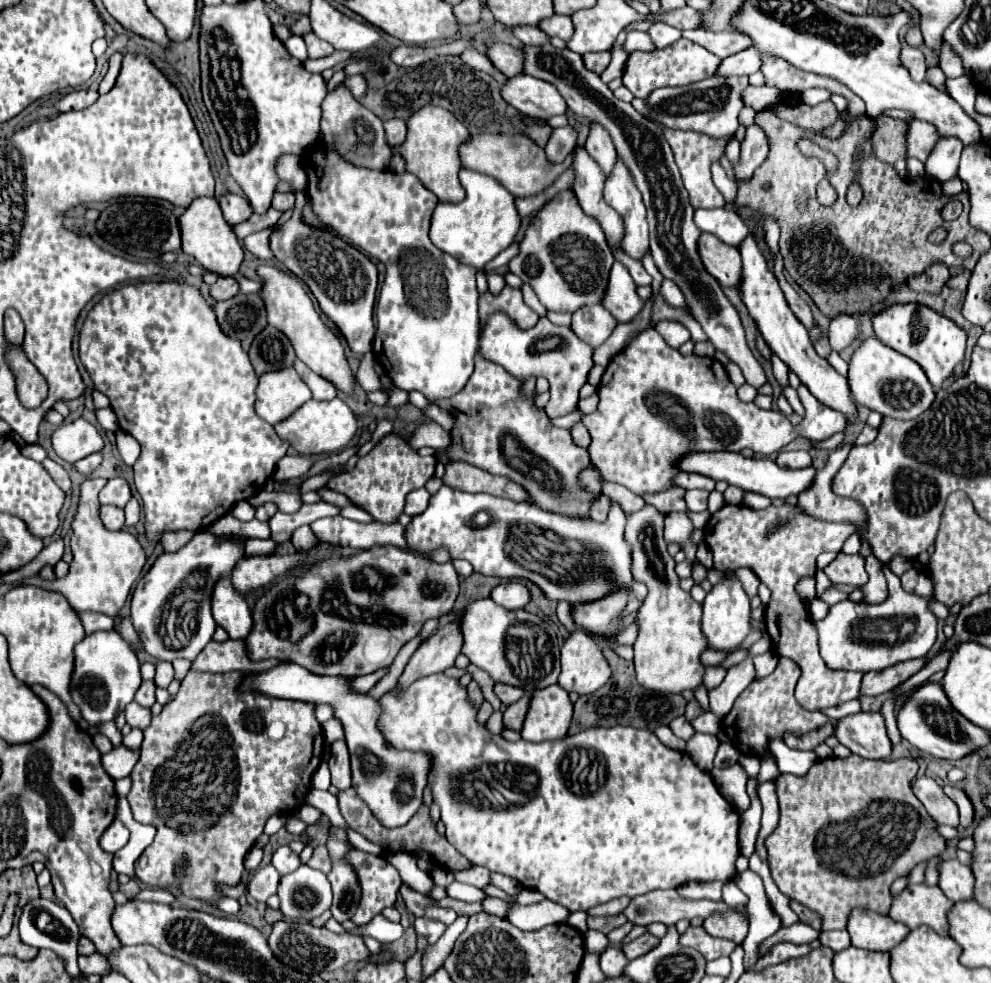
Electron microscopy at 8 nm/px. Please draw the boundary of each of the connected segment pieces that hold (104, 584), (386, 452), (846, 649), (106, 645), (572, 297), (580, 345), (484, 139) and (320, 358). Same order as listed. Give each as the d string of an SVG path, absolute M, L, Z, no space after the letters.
M96 478L96 480L84 480L80 486L80 502L76 516L72 520L72 540L70 548L74 554L74 560L70 564L70 572L62 580L46 581L38 576L24 578L20 581L10 584L10 589L22 585L33 585L46 590L56 590L60 592L76 610L94 610L108 614L116 618L126 604L126 598L130 596L130 590L140 576L146 556L144 548L136 540L134 534L130 532L110 532L104 528L98 510L98 492L106 486L106 478Z
M388 434L380 442L376 442L374 448L366 456L362 456L350 472L330 478L326 486L334 492L344 494L348 500L352 500L354 506L368 512L376 522L394 524L404 512L406 494L424 488L424 484L434 476L434 466L436 458L424 458L408 444L406 438Z
M886 568L888 598L880 604L844 600L830 608L828 616L816 622L820 636L820 654L830 670L880 672L898 662L926 656L936 642L938 618L930 610L932 596L908 594L900 586L900 578Z
M94 632L76 646L76 666L70 690L72 700L80 706L84 720L90 724L88 732L92 736L98 734L96 724L110 722L120 712L124 712L124 708L134 700L140 684L140 662L130 644L118 632Z
M572 190L558 192L550 202L542 206L542 210L536 214L536 218L530 222L530 226L524 232L524 238L520 242L518 254L508 262L508 268L512 274L520 276L524 282L528 282L534 292L538 294L540 302L546 306L546 310L554 312L576 312L578 308L586 304L600 304L606 284L608 284L608 272L612 268L614 256L606 244L604 232L596 220L586 216L574 198Z
M494 312L488 316L480 334L480 354L490 362L500 364L508 374L522 382L544 376L550 382L550 400L546 408L550 418L566 416L578 408L578 390L584 386L586 376L594 366L592 346L582 342L570 328L540 318L536 326L522 330L506 316L506 312Z
M476 134L458 148L462 166L480 174L488 174L498 180L512 196L534 196L550 186L562 172L564 164L550 164L540 146L522 134Z
M268 264L258 266L256 272L262 278L260 296L262 296L266 312L268 312L268 324L280 328L280 332L284 332L290 338L290 342L292 342L292 346L296 350L296 356L308 368L312 368L316 374L326 376L328 380L332 380L332 384L340 392L350 394L352 388L354 388L354 374L350 372L348 360L344 356L342 342L332 334L332 330L316 314L316 310L312 306L312 300L306 294L306 290L302 288L300 280L296 280L292 274L280 270L280 268L268 266Z

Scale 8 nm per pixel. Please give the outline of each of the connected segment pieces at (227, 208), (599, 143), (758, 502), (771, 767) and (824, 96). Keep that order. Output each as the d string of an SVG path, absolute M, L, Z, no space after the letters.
M224 194L220 200L218 200L220 208L222 208L222 214L226 218L228 224L240 224L240 222L246 222L250 216L252 216L252 208L248 204L248 200L244 196L238 196L238 194Z
M590 122L590 134L584 148L604 168L606 174L612 172L616 164L616 148L612 144L612 138L608 136L608 132L604 132L604 128L600 128L600 124Z
M746 492L744 494L744 504L746 506L752 506L752 508L768 508L772 504L772 500L766 498L766 496L754 494L754 492Z
M762 758L762 768L760 768L760 774L758 774L758 782L776 780L776 774L780 774L778 766L776 766L776 760L774 758Z
M812 88L812 90L802 92L802 102L804 102L804 104L814 106L814 104L818 104L818 102L828 100L830 96L832 96L832 92L828 92L828 90L822 90L822 88Z

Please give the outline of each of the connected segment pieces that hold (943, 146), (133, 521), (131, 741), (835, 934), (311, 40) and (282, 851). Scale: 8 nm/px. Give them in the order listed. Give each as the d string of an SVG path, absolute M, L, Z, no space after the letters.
M946 136L936 144L934 152L926 160L926 174L940 182L956 178L956 168L958 168L962 150L964 150L964 144L958 138Z
M132 498L132 500L126 504L124 512L126 512L126 526L128 526L128 528L130 528L130 526L136 526L136 524L140 522L140 506L138 506L136 498Z
M133 728L127 735L123 736L122 744L128 746L130 750L141 748L143 741L143 732L138 728Z
M822 930L822 932L820 932L820 936L818 936L818 940L820 940L820 944L822 944L822 946L832 948L834 952L844 950L844 948L848 948L848 946L850 946L850 936L848 936L848 932L846 932L846 930L832 930L832 932Z
M312 32L304 34L302 38L304 38L306 46L308 46L308 58L324 58L324 56L328 56L328 54L334 52L334 48L332 48L328 42L320 40L320 38L318 38L316 34L312 34Z
M282 846L274 852L272 866L280 872L280 876L286 876L288 872L294 872L300 866L300 858L288 846Z

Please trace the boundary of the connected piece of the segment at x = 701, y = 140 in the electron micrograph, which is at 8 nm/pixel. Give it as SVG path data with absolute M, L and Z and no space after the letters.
M662 128L668 144L672 146L672 152L676 156L676 164L680 168L680 174L682 174L682 180L684 180L684 186L690 194L690 204L694 208L722 208L726 206L726 200L724 196L720 196L718 188L714 186L712 182L712 176L710 176L710 164L714 160L720 160L720 156L724 154L724 148L728 144L728 140L714 140L706 134L700 134L700 132L684 132L684 130L668 130L668 128Z

